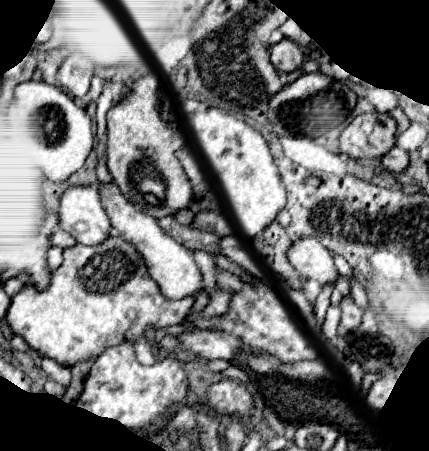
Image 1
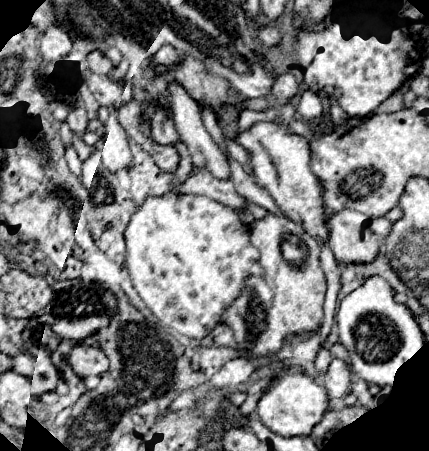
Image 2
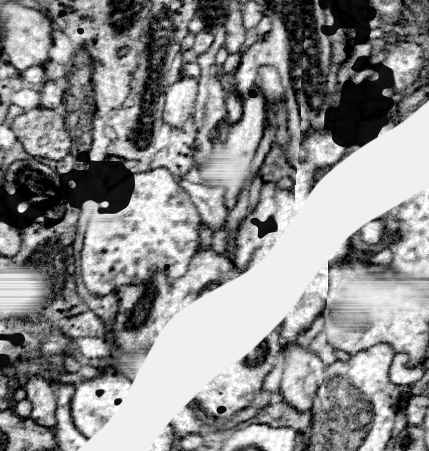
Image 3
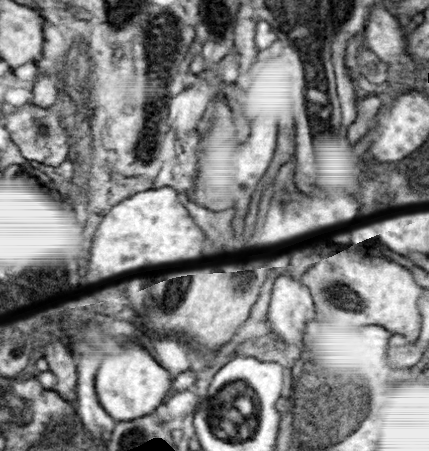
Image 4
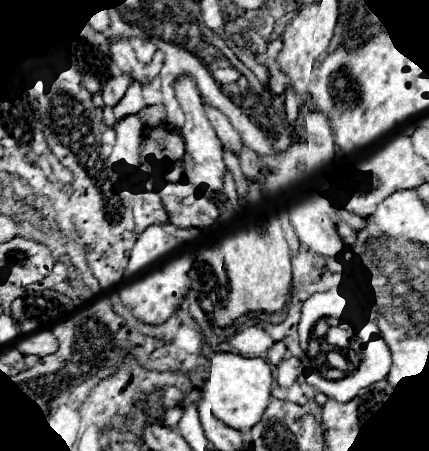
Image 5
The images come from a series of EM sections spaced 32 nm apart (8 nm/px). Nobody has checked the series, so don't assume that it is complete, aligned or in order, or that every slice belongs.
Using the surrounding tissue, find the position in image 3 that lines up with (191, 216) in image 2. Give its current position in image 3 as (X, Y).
(173, 208)

